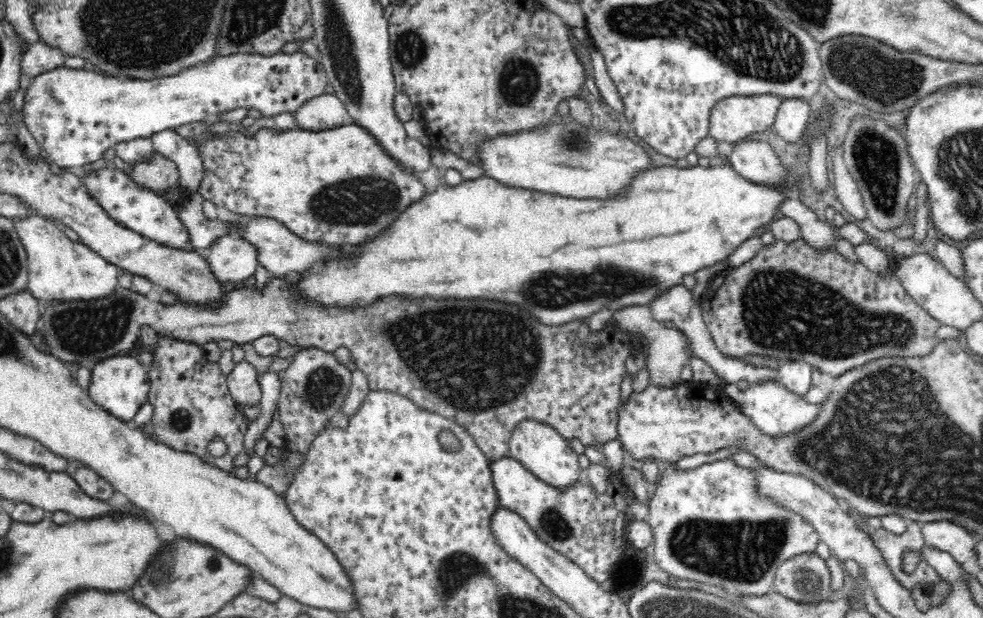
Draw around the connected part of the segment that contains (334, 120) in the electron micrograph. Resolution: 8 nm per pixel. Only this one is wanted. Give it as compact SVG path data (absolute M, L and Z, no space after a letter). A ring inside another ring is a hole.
M326 93L306 100L306 103L290 115L295 128L310 132L327 131L355 123L342 100L334 94Z

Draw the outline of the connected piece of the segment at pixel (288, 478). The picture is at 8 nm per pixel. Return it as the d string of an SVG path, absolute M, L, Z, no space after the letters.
M297 453L289 454L289 458L286 461L280 459L272 467L265 465L258 474L254 474L254 479L267 488L273 489L279 496L284 496L284 492L288 490L288 486L290 486L296 474L296 468L303 460L304 456L300 456Z

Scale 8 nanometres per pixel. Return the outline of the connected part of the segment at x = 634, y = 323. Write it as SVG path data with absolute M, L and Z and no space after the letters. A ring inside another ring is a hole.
M647 305L622 307L612 311L611 321L618 323L625 330L634 331L644 336L645 369L649 376L649 384L658 388L675 386L680 380L683 367L690 360L690 350L686 336L676 328L654 320Z

